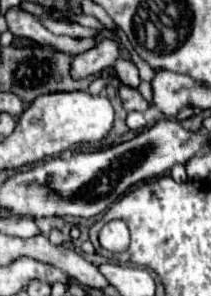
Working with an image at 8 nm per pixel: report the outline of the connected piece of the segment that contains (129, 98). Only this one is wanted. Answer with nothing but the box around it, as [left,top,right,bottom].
[118,83,150,113]

